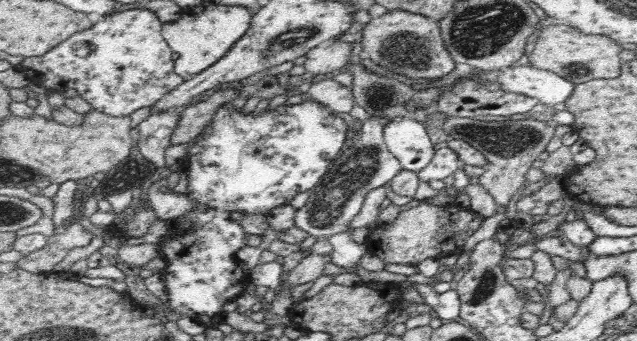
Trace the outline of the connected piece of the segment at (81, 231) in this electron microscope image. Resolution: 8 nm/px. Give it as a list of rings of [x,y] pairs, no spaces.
[[[76,221],[65,226],[56,235],[47,237],[48,244],[44,248],[25,255],[17,262],[17,266],[32,273],[52,273],[70,248],[88,246],[92,238],[94,234]]]

